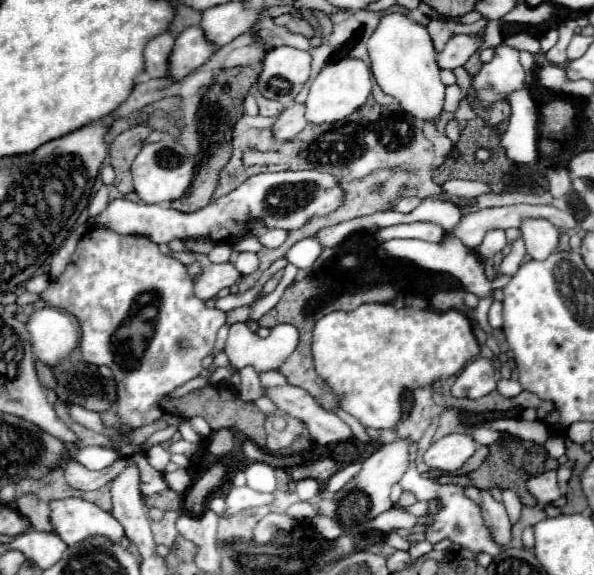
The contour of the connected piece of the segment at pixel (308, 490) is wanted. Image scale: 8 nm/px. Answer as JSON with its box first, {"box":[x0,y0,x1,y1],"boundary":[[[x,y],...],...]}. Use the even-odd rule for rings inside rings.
{"box":[297,478,321,500],"boundary":[[[305,478],[305,480],[299,480],[297,482],[297,496],[301,498],[301,500],[311,500],[311,498],[315,498],[319,492],[321,492],[321,482],[317,482],[317,480],[313,480],[313,478]]]}

